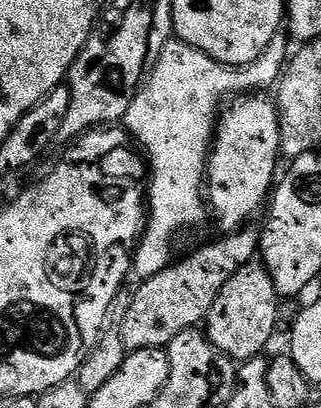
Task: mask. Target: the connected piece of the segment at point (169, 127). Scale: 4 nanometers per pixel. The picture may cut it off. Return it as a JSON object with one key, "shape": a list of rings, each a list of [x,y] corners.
{"shape":[[[286,34],[275,35],[273,41],[269,41],[265,53],[261,53],[259,60],[251,64],[250,67],[242,69],[226,67],[223,63],[210,59],[205,53],[193,49],[188,43],[183,43],[174,37],[163,47],[158,48],[153,59],[153,66],[150,68],[145,82],[140,86],[139,92],[133,97],[125,120],[125,130],[128,136],[134,142],[136,139],[143,146],[142,154],[149,164],[149,179],[151,175],[147,221],[133,252],[133,271],[136,276],[140,275],[140,280],[153,278],[155,274],[170,267],[173,263],[171,254],[175,251],[175,238],[182,231],[191,231],[209,219],[209,207],[205,202],[204,191],[207,157],[211,154],[217,120],[221,114],[221,108],[224,106],[223,99],[230,100],[232,97],[239,97],[244,93],[259,93],[262,92],[259,90],[266,83],[274,84],[282,76],[284,66],[289,59],[287,43],[289,44],[289,39]]]}

